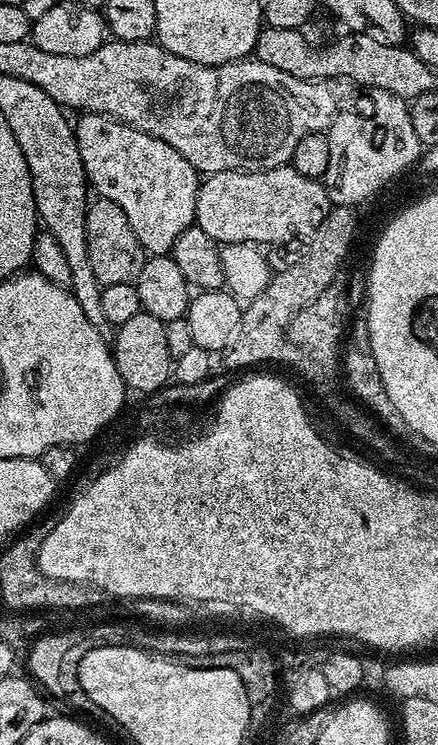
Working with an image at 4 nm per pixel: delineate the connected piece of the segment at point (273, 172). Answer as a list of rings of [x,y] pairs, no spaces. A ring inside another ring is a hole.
[[[290,166],[271,168],[261,172],[213,172],[205,175],[200,181],[198,202],[196,203],[195,227],[206,230],[206,234],[210,234],[210,238],[221,246],[225,244],[254,244],[257,246],[265,246],[264,244],[296,244],[299,240],[304,242],[311,238],[315,231],[318,230],[318,226],[322,226],[322,222],[327,218],[333,207],[332,199],[328,197],[328,189],[320,180],[306,178],[306,174],[298,174],[298,170],[294,170]]]

